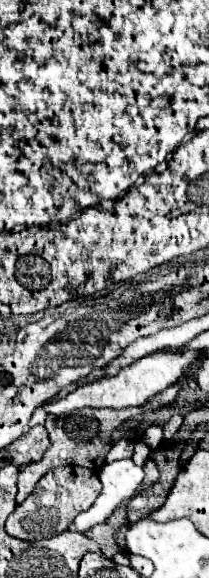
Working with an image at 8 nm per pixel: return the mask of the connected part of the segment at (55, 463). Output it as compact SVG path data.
M170 386L168 390L156 394L158 396L158 404L154 406L152 402L146 402L142 408L124 408L124 410L108 410L108 408L82 408L82 410L74 410L70 414L62 414L62 418L54 418L54 416L48 416L46 418L46 424L44 428L48 430L48 436L50 436L50 448L44 452L42 460L38 462L32 462L30 466L22 466L20 468L20 476L18 476L18 496L16 496L16 502L22 504L26 500L26 496L32 494L36 482L52 468L62 468L62 466L84 466L84 468L90 468L90 470L96 470L104 464L104 458L112 446L112 440L110 440L110 434L114 428L118 428L122 422L130 420L130 414L136 416L136 414L142 414L146 410L156 410L160 406L166 406L170 402L174 402L176 394L178 394L178 386Z

